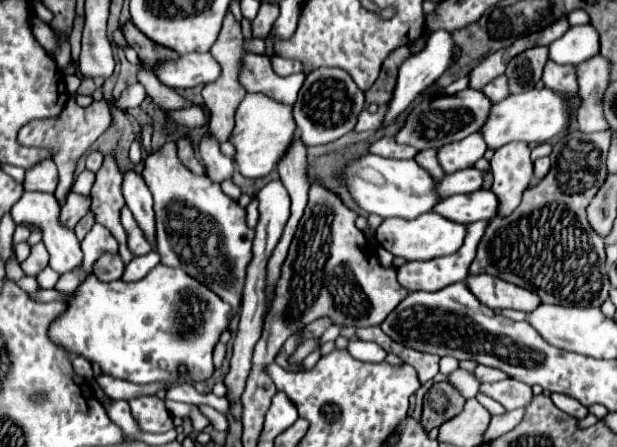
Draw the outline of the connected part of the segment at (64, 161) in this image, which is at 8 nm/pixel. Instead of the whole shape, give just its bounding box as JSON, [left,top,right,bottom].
[19,97,111,201]

